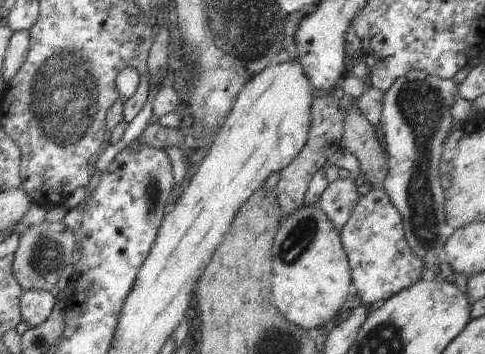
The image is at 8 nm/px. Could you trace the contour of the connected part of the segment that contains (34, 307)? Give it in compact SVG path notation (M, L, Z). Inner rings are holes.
M22 290L20 295L21 319L30 328L41 325L52 314L56 299L48 291Z

